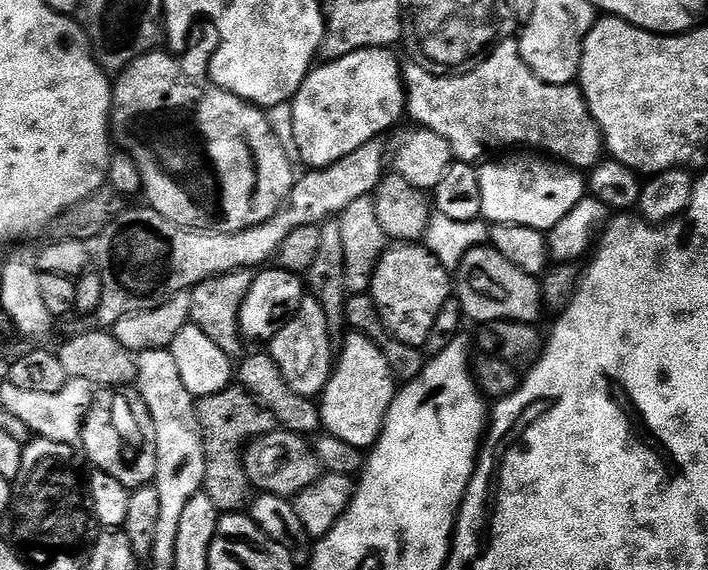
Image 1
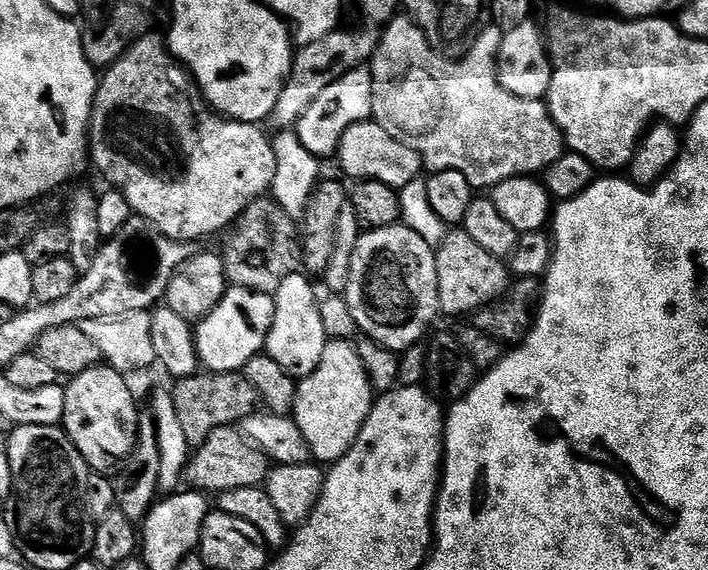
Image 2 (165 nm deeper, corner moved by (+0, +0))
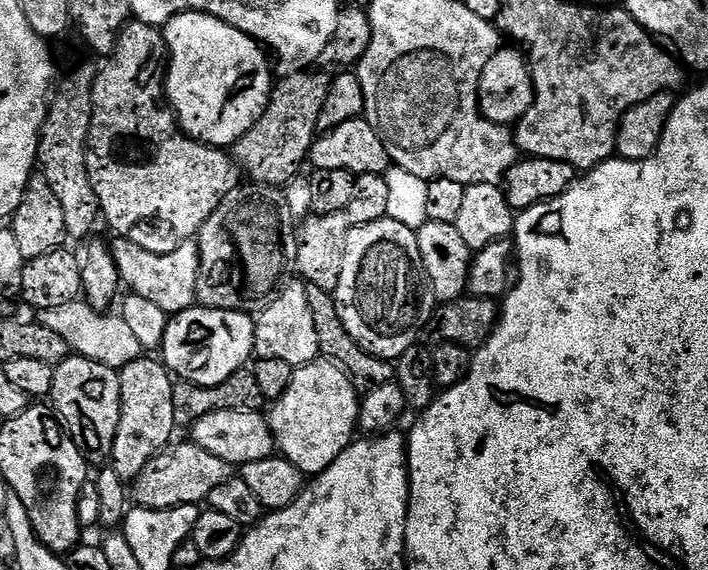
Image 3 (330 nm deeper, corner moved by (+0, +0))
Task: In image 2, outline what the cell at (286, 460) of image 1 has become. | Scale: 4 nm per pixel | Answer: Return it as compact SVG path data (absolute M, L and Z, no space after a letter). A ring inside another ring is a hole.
M229 426L211 432L206 442L191 453L186 480L197 492L219 494L226 490L242 490L242 486L261 487L267 481L269 471L266 453L249 444L235 427Z

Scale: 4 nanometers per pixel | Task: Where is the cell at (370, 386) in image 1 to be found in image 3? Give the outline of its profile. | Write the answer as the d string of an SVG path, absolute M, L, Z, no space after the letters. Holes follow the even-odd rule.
M317 358L293 371L286 394L275 400L266 419L284 459L311 478L326 471L352 443L358 432L360 402L347 372L334 360Z

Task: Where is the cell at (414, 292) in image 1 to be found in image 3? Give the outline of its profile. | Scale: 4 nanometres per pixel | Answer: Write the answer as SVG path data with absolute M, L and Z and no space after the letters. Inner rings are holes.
M389 218L366 226L349 227L344 243L342 274L334 293L336 309L350 334L363 352L382 360L395 362L419 341L419 332L434 311L434 300L420 267L420 251L416 232Z

